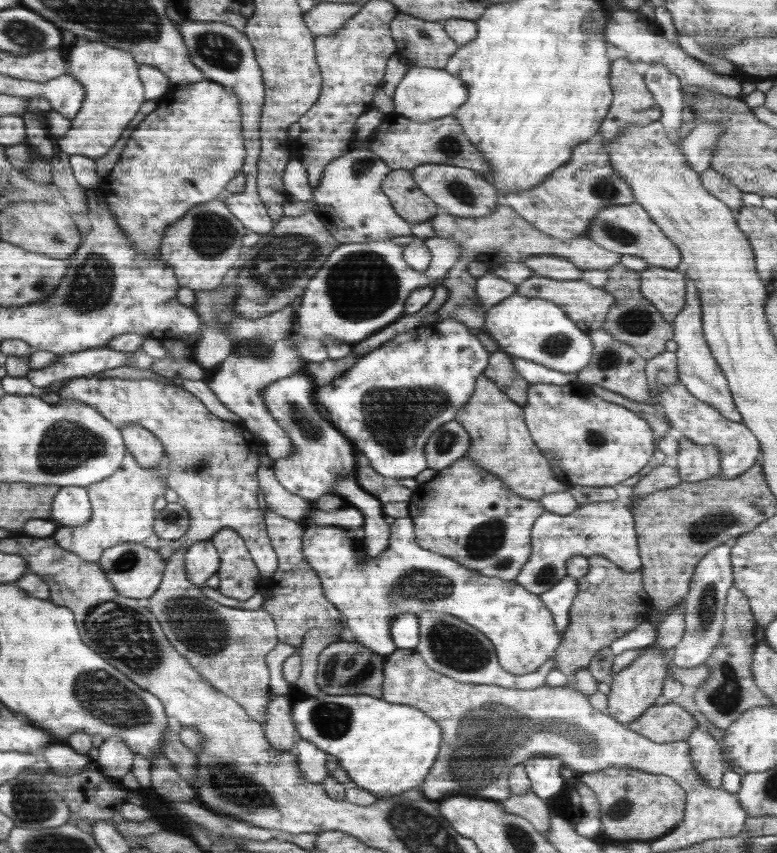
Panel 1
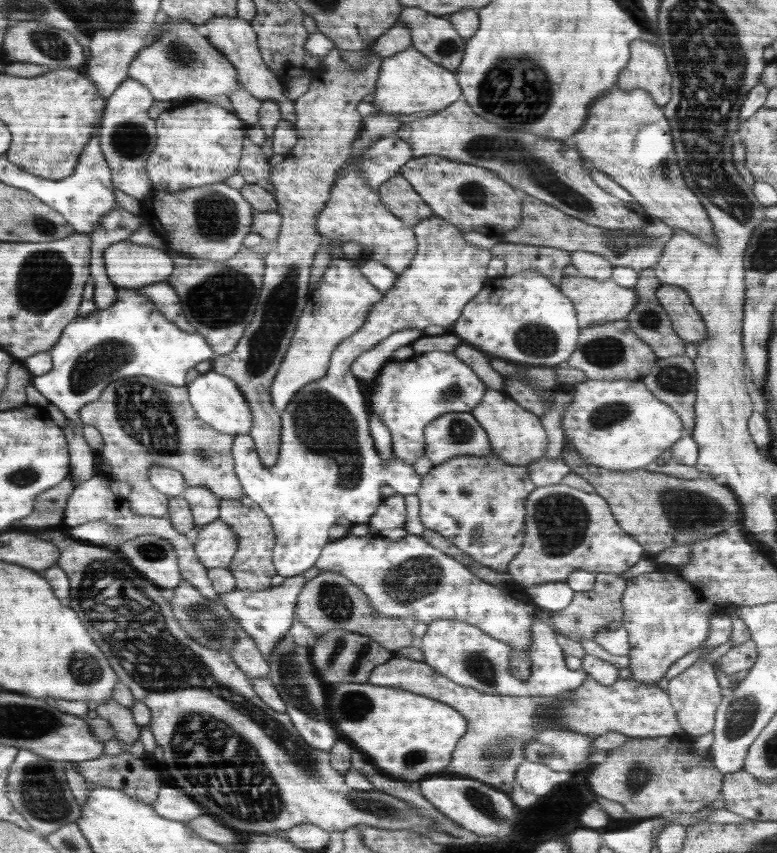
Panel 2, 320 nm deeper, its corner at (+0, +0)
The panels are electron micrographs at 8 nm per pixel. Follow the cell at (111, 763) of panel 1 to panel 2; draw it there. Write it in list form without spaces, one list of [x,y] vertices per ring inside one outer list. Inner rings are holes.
[[[108,699],[105,703],[100,703],[95,711],[98,717],[109,722],[114,737],[127,748],[140,739],[140,728],[134,722],[131,710],[123,707],[117,700]]]

